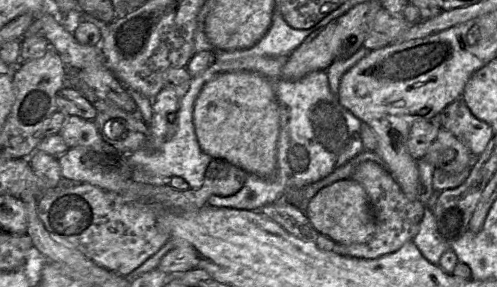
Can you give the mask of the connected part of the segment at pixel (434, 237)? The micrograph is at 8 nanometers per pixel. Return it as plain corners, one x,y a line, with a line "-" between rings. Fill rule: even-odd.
423,187
423,192
419,193
419,201
424,206
424,215
420,222
418,233
412,241
427,261
438,265
440,257
449,246
438,233
436,219
428,207
428,200
426,200
425,187

